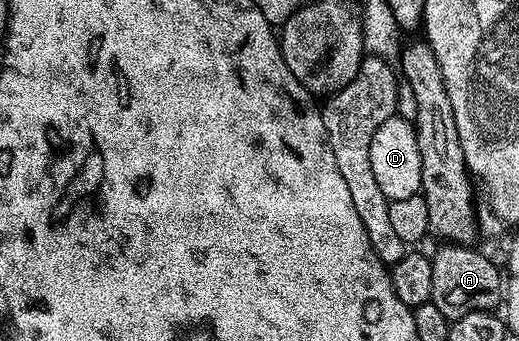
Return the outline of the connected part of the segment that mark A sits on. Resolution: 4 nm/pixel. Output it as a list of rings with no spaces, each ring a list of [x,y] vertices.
[[[452,243],[440,247],[442,249],[431,257],[431,304],[439,307],[439,311],[443,311],[450,322],[459,320],[463,315],[496,310],[503,301],[503,273],[497,270],[496,263],[484,257],[477,247]]]

